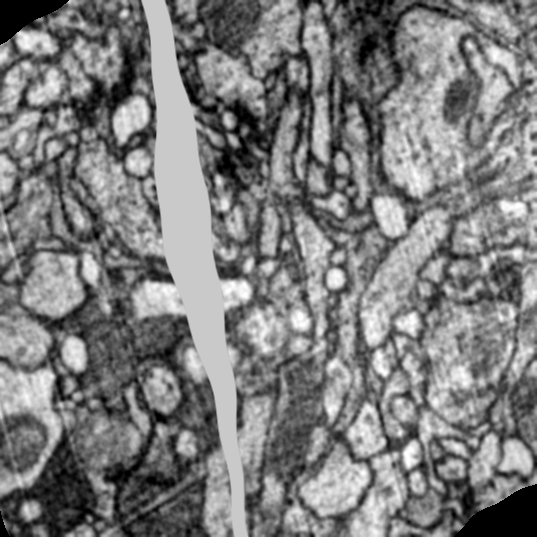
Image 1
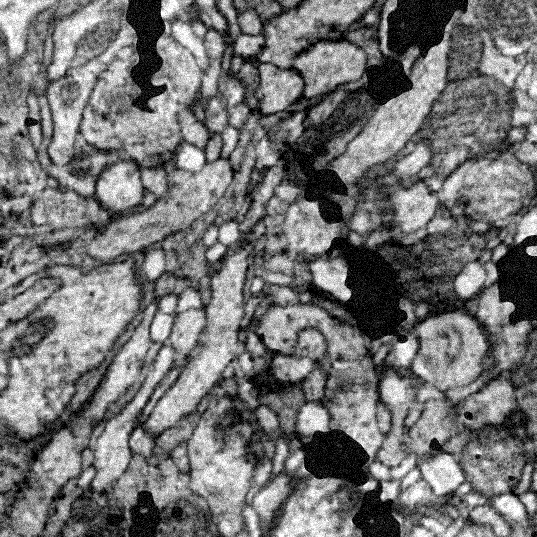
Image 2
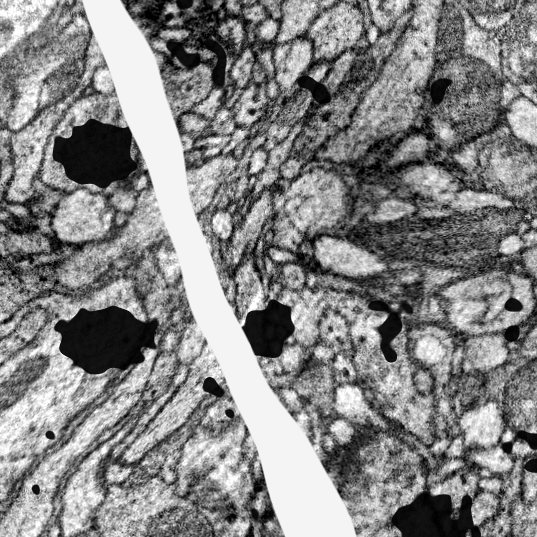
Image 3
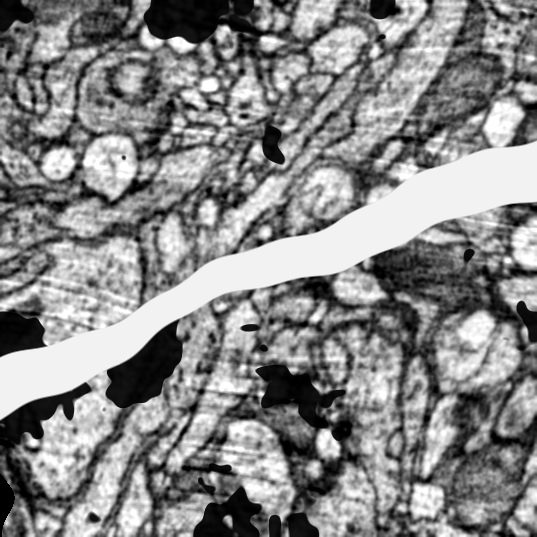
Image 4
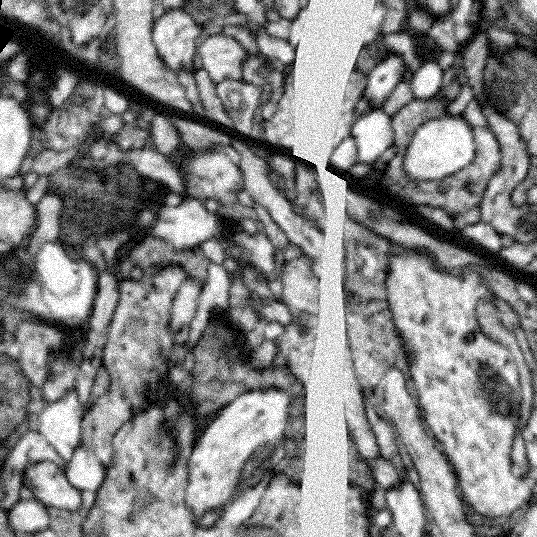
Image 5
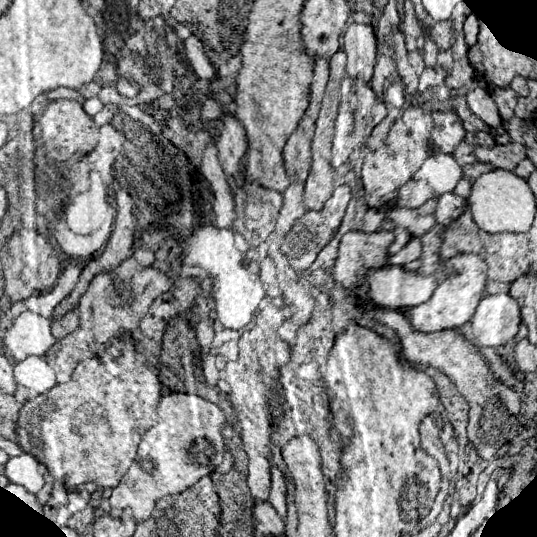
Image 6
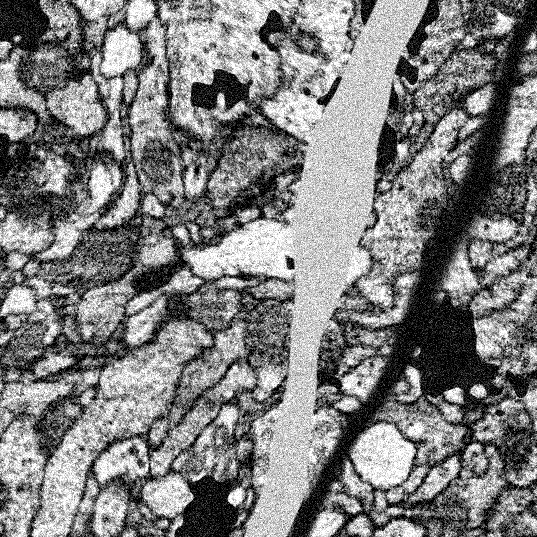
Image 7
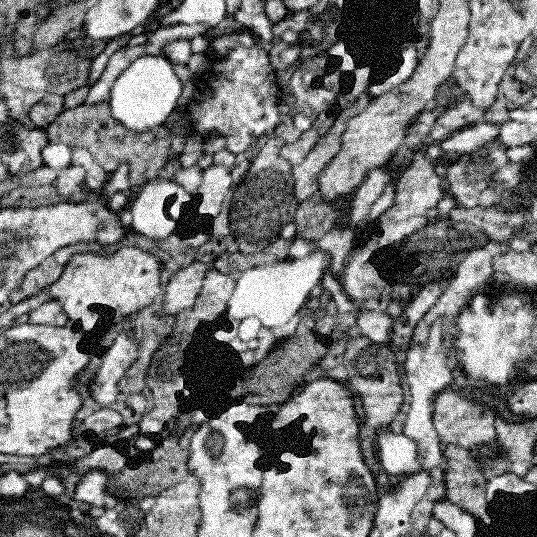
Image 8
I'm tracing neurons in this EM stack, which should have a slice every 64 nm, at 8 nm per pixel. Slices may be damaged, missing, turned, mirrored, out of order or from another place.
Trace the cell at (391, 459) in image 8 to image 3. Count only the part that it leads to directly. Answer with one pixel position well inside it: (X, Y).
(483, 425)

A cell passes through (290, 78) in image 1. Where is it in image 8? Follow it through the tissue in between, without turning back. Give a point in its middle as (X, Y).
(109, 458)

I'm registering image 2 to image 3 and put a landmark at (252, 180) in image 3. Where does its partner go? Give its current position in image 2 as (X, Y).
(249, 197)

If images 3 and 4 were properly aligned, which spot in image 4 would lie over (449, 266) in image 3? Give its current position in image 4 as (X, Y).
(435, 299)

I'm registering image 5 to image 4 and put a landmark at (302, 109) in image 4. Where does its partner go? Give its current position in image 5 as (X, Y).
(241, 122)

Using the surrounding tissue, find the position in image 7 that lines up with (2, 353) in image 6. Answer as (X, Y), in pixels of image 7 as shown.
(107, 19)

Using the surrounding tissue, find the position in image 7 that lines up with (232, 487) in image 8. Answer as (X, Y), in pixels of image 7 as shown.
(320, 59)

